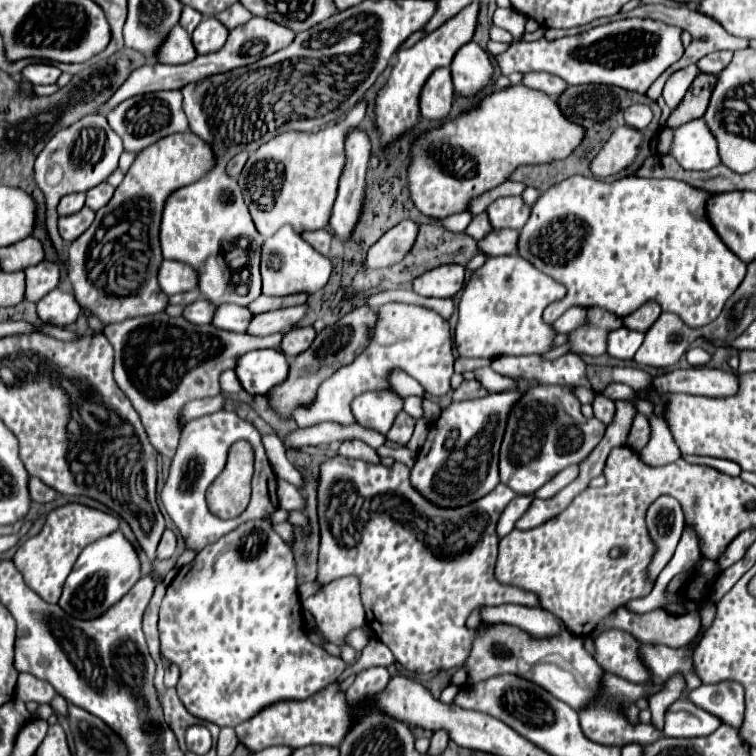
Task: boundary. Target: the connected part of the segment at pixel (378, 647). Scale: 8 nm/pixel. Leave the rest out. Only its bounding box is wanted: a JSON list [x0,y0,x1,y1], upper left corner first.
[338,637,396,683]

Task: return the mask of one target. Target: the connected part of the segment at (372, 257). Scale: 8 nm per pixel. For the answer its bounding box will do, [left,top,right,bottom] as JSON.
[364,219,418,271]

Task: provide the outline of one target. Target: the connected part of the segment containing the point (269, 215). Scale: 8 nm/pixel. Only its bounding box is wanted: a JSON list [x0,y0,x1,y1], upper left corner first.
[238,103,366,237]

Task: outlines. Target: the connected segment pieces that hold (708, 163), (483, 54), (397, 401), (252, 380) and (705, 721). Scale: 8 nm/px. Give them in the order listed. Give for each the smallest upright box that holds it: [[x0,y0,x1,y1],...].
[[670,119,722,169],[450,41,494,99],[350,389,404,435],[236,349,288,395],[664,699,722,737]]

